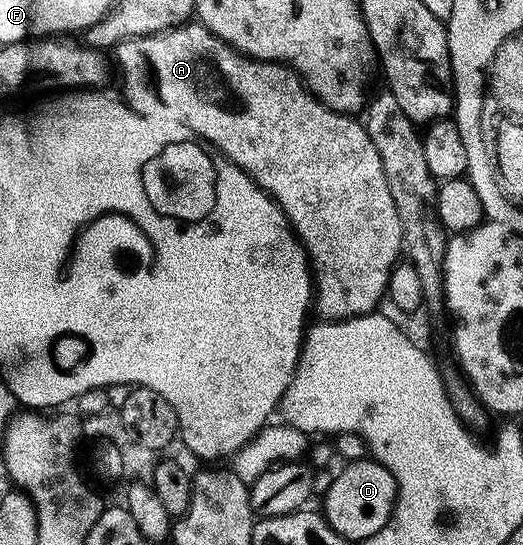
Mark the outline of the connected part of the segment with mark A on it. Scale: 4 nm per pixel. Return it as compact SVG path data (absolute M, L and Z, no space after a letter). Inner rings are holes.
M186 24L176 30L169 30L164 34L147 36L125 41L115 50L117 62L121 65L121 74L125 77L125 95L123 101L129 109L134 110L144 118L154 117L162 123L174 122L193 134L198 134L212 149L224 154L259 188L269 193L269 197L277 201L277 207L287 216L287 220L293 226L297 239L309 255L309 265L315 279L315 314L318 319L326 322L346 322L352 318L362 318L374 313L382 301L386 301L389 293L389 281L395 269L403 258L405 248L405 233L403 232L403 220L399 220L399 208L395 208L395 196L391 194L391 184L387 184L387 172L383 172L383 160L379 160L379 148L371 140L371 136L365 130L364 125L356 117L340 114L331 108L327 108L317 99L305 82L297 74L297 71L282 66L279 62L259 62L241 54L235 48L228 46L219 36L215 36L210 30L200 24Z

